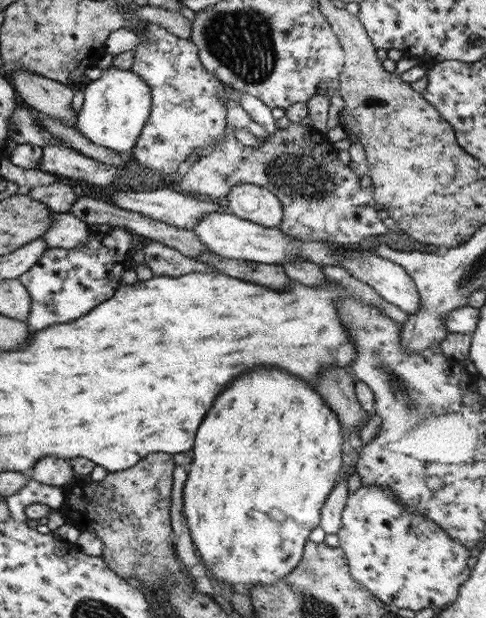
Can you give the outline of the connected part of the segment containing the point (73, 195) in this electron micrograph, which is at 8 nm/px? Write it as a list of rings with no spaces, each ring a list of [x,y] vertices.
[[[61,180],[52,185],[39,185],[30,191],[34,200],[50,207],[56,213],[66,213],[79,198],[79,191],[71,182]]]

